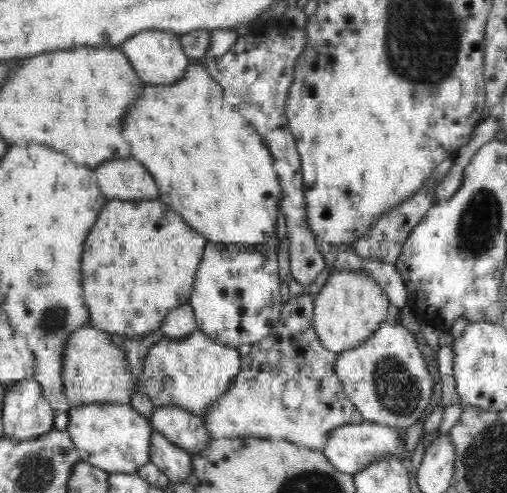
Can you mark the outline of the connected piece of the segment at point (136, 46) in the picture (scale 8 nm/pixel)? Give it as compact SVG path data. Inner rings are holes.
M149 29L133 34L119 48L129 58L141 81L150 86L171 85L180 81L193 63L193 59L184 52L178 35L165 30Z

